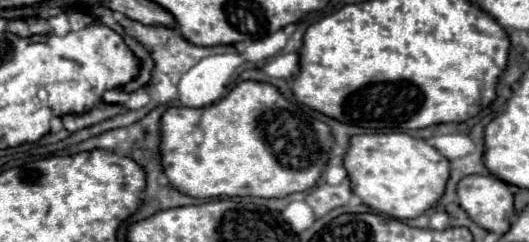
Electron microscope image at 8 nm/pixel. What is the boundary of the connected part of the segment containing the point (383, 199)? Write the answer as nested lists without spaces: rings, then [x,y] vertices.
[[[364,133],[350,137],[350,145],[344,155],[344,169],[348,171],[352,193],[370,209],[394,219],[412,219],[434,207],[444,195],[444,183],[448,181],[448,159],[426,141],[418,141],[406,133]]]

